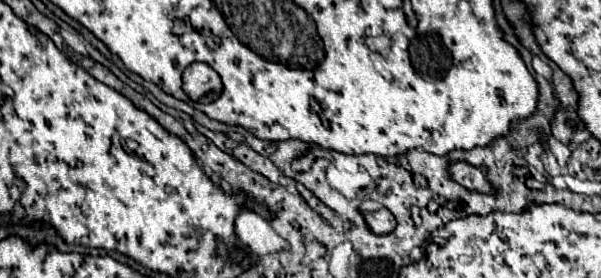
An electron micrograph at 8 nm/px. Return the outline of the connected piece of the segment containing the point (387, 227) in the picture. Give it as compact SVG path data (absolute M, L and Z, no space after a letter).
M380 208L378 212L364 212L364 218L366 218L368 226L372 228L372 232L376 232L376 234L390 234L396 228L396 218L386 208Z

